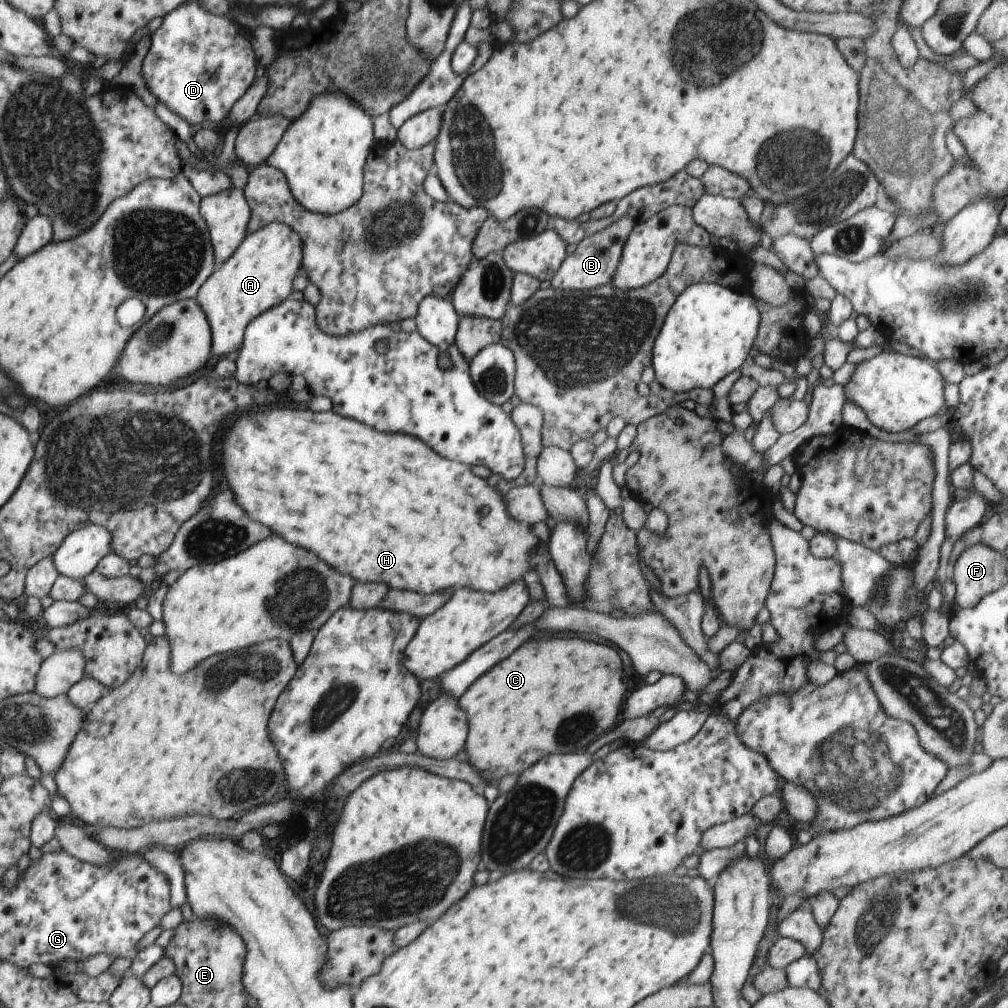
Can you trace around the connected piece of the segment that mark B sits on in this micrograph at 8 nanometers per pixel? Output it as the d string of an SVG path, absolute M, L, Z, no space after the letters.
M622 216L607 228L596 232L594 235L582 240L576 250L568 255L562 262L558 272L551 280L551 288L554 290L570 290L570 292L584 292L602 287L610 283L610 278L616 272L616 266L620 262L622 250L628 241L630 232L635 228L636 222L631 216Z

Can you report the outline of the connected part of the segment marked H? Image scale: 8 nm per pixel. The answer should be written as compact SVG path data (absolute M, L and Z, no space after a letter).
M272 406L270 414L266 410L258 410L258 414L246 414L246 418L238 418L234 426L230 426L230 434L222 440L222 476L226 478L230 490L234 490L234 498L246 506L246 514L268 526L272 532L280 534L286 542L312 550L328 562L330 566L338 566L337 572L352 577L356 582L384 582L389 589L414 590L414 592L440 592L456 586L470 586L470 588L482 588L482 592L496 592L502 586L510 584L508 580L518 580L524 576L524 572L530 568L528 552L534 546L534 536L528 524L518 524L508 514L506 498L493 489L487 480L472 472L471 466L464 462L457 462L443 458L434 450L431 450L422 440L394 432L384 434L373 427L357 422L356 420L342 417L336 412L312 410L298 410L298 408L278 408Z

